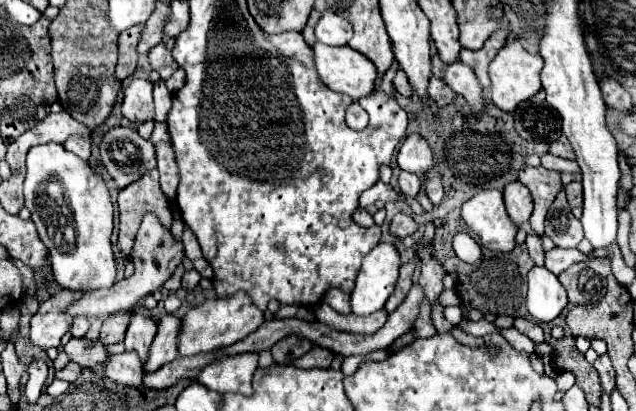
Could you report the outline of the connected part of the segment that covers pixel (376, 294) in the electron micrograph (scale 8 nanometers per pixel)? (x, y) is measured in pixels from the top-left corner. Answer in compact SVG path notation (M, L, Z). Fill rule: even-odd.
M379 243L363 259L355 289L351 293L351 313L357 317L367 317L383 309L395 287L399 267L401 261L397 249L389 243Z

